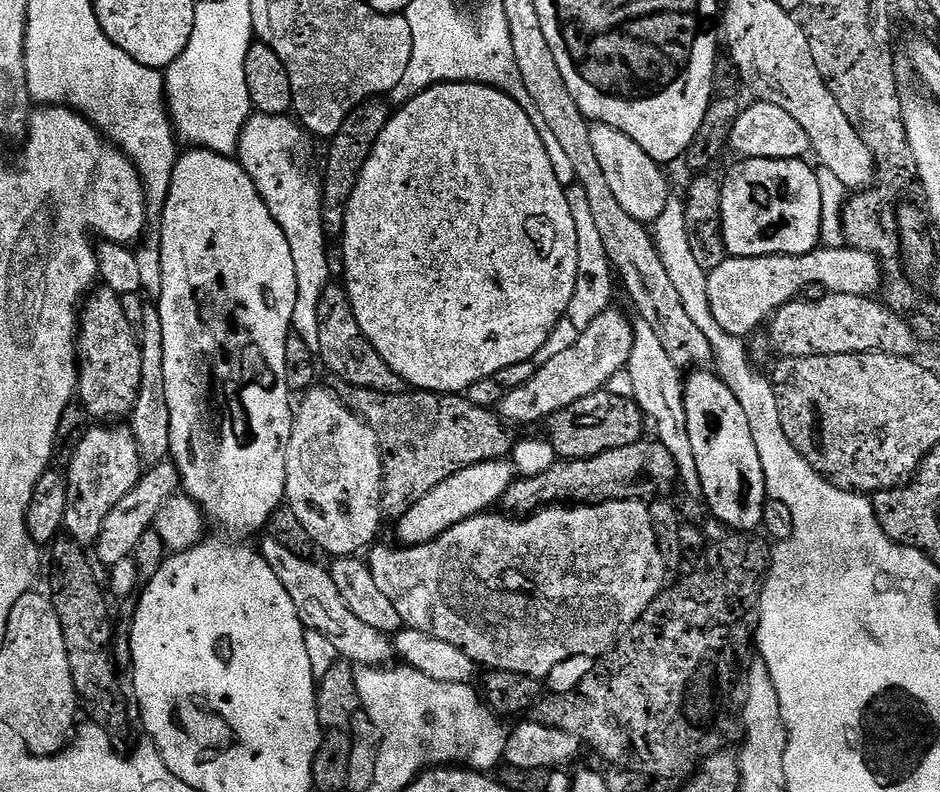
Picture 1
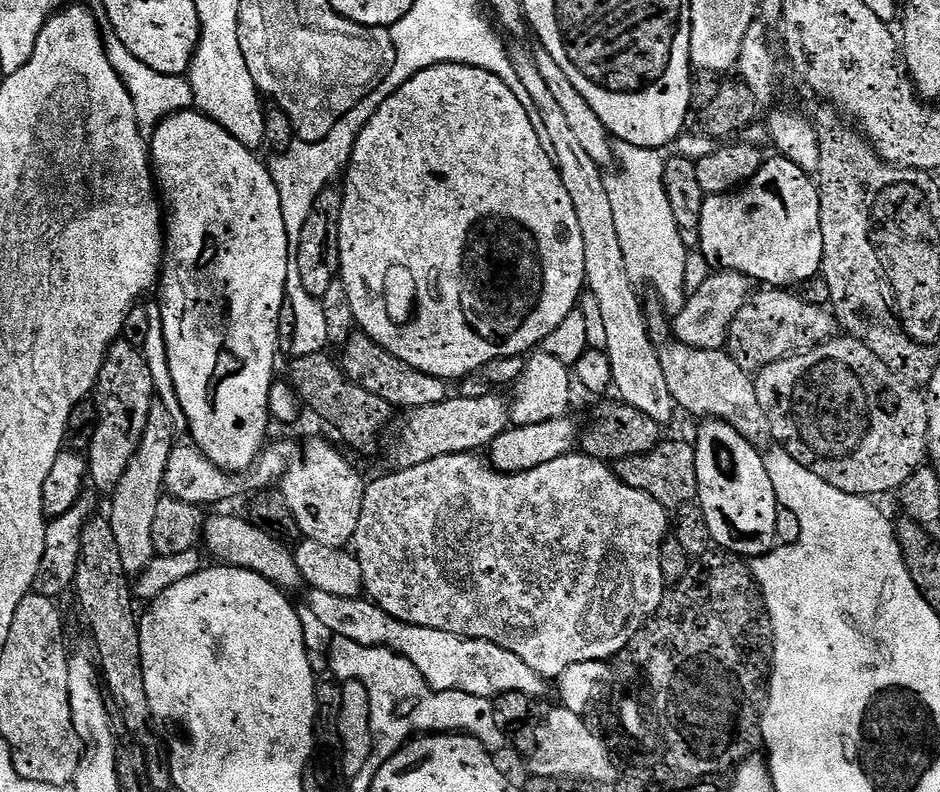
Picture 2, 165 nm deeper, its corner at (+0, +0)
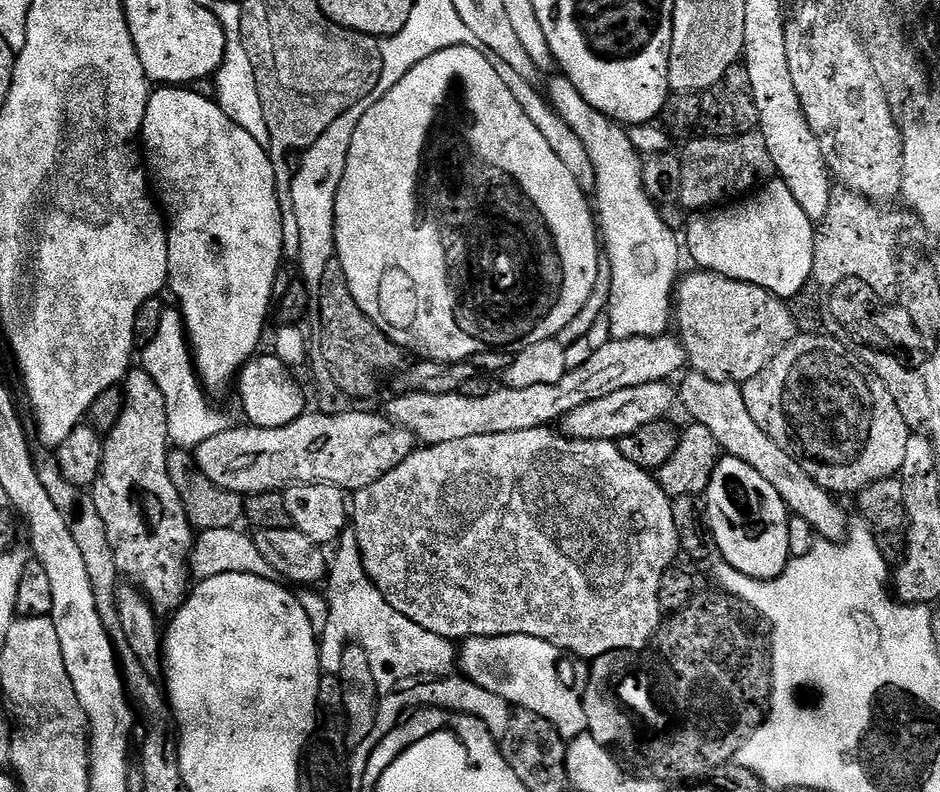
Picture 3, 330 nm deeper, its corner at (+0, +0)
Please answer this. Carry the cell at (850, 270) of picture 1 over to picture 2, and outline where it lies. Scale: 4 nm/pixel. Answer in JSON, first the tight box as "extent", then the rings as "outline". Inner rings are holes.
{"extent":[674,270,754,350],"outline":[[[716,270],[708,275],[712,276],[706,277],[697,286],[696,293],[692,297],[689,295],[683,301],[684,309],[682,304],[675,313],[677,316],[674,316],[674,336],[679,343],[686,346],[694,346],[702,350],[723,349],[727,345],[728,331],[738,310],[742,310],[742,306],[748,303],[754,288],[747,276],[737,272]]]}

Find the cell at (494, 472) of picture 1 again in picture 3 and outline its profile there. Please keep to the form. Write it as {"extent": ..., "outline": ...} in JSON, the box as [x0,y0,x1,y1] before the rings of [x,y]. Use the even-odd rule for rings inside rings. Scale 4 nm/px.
{"extent":[562,382,677,442],"outline":[[[668,382],[630,386],[630,390],[614,390],[614,394],[606,394],[606,398],[594,398],[594,402],[578,406],[578,410],[570,410],[564,415],[562,431],[571,440],[619,442],[626,434],[634,434],[634,430],[642,430],[642,426],[650,426],[650,422],[665,419],[672,403],[675,405],[677,400],[673,385]]]}

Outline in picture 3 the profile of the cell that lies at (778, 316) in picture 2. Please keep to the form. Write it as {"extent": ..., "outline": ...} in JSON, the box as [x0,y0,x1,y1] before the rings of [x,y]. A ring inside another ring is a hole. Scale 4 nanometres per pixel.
{"extent":[674,270,798,385],"outline":[[[692,270],[677,283],[674,291],[674,324],[680,327],[678,339],[688,355],[691,371],[701,372],[714,382],[744,385],[758,374],[798,335],[791,307],[781,297],[762,286],[731,280],[717,272]]]}

